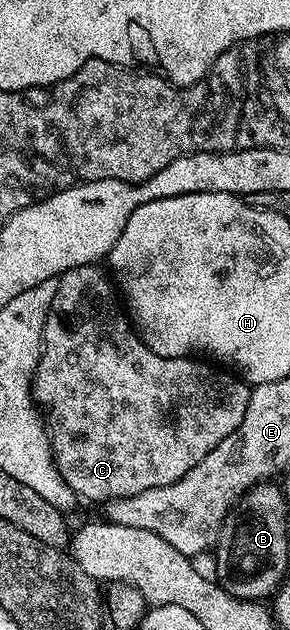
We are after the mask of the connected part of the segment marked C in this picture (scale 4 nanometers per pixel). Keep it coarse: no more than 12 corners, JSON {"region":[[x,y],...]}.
{"region":[[58,277],[32,399],[77,497],[181,480],[252,388]]}

